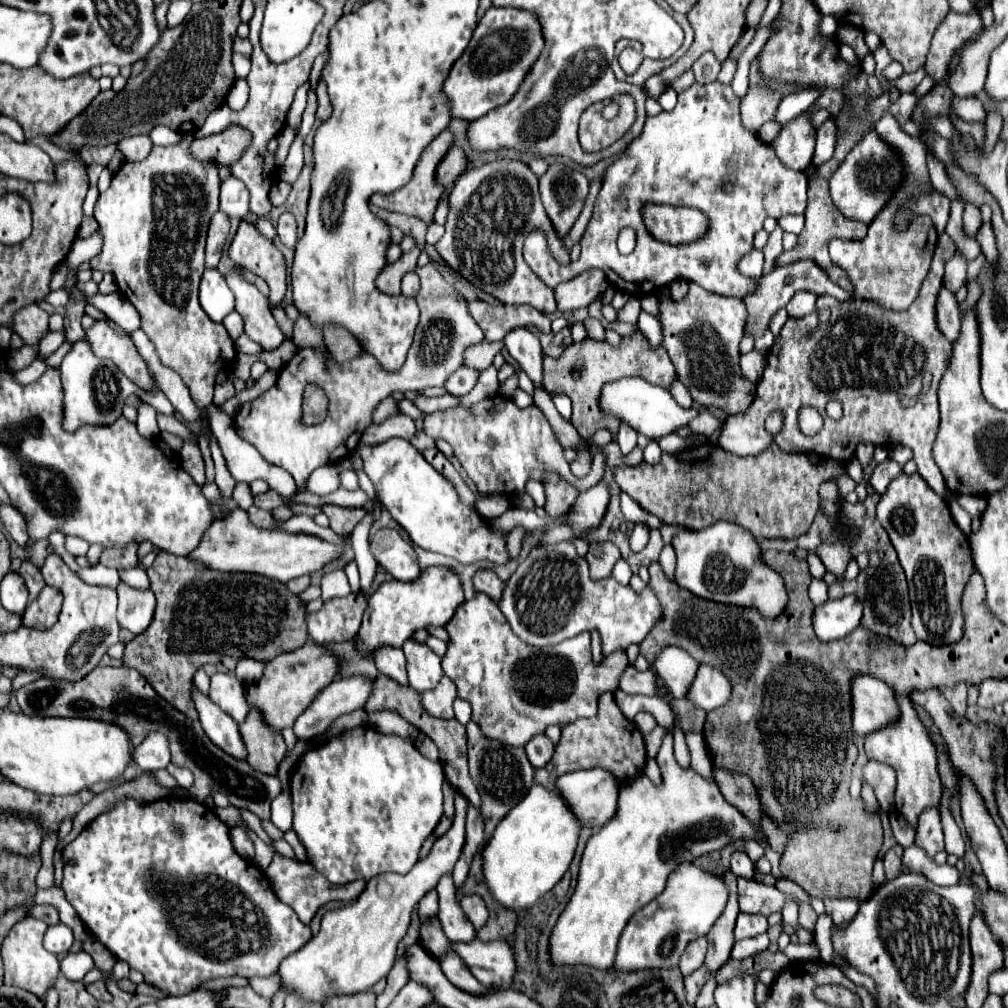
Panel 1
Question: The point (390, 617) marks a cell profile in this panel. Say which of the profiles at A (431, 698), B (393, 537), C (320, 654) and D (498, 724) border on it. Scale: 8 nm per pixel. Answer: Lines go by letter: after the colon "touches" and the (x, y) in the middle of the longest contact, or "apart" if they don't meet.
A: apart
B: touches (407, 581)
C: apart
D: touches (454, 613)

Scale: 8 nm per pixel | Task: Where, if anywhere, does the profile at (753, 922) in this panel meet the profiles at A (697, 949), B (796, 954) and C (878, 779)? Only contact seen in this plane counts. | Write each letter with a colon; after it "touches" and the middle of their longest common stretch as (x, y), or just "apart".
A: apart
B: apart
C: apart

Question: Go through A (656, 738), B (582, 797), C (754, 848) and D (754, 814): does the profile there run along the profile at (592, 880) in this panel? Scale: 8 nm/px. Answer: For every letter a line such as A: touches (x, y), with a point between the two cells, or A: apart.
A: touches (660, 745)
B: touches (615, 810)
C: touches (754, 840)
D: touches (735, 806)

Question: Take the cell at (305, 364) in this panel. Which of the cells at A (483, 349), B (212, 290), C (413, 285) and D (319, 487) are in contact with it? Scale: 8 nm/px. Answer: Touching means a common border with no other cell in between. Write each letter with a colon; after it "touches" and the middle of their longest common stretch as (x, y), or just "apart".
A: touches (467, 348)
B: apart
C: touches (419, 282)
D: touches (320, 467)

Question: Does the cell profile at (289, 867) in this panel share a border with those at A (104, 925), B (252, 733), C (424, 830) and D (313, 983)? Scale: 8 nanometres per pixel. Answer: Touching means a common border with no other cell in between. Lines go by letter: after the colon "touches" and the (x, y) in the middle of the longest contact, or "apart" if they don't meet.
A: touches (283, 901)
B: apart
C: touches (331, 881)
D: touches (360, 893)

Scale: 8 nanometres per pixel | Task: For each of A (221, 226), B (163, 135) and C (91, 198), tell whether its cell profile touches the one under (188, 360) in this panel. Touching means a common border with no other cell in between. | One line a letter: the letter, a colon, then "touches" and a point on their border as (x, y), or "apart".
A: touches (206, 238)
B: touches (168, 145)
C: touches (95, 206)

